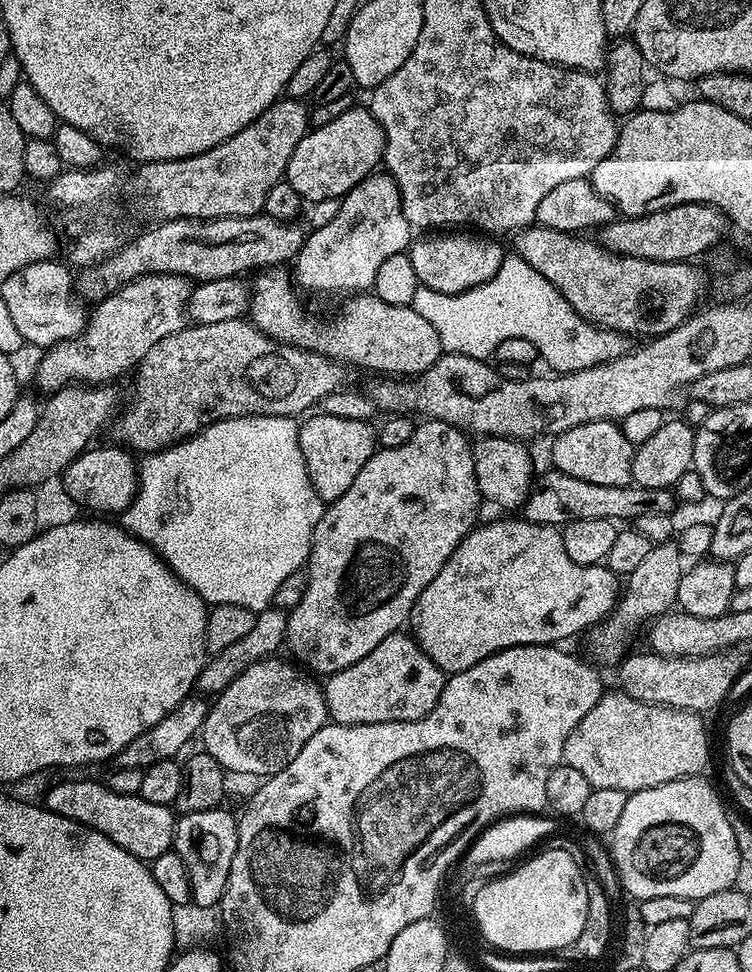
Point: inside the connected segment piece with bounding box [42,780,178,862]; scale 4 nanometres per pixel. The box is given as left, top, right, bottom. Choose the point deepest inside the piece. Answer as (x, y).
(145, 829)

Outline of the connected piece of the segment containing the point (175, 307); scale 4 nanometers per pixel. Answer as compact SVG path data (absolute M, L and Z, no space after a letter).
M162 274L161 276L140 276L137 280L131 280L124 284L117 292L111 292L103 300L91 309L90 317L84 325L84 331L78 333L73 340L63 340L47 349L36 368L36 384L44 391L44 394L51 394L59 391L60 388L69 386L104 386L109 382L116 382L123 372L131 373L139 365L142 358L162 338L179 332L186 324L186 313L188 311L188 299L192 293L194 284L187 276L174 276Z

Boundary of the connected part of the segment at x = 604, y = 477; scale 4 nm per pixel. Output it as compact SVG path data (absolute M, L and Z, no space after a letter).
M610 420L586 422L559 433L552 444L551 467L562 474L594 482L601 486L626 486L632 483L634 445L626 438L619 423Z

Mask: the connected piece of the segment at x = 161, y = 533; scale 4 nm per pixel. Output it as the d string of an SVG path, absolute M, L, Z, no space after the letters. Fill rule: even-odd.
M231 416L229 420L219 420L203 428L196 436L182 444L171 444L161 452L149 452L138 464L138 487L132 505L122 514L122 527L129 534L137 536L144 544L149 544L164 563L184 584L189 584L209 606L229 604L242 606L254 613L261 613L273 603L278 588L295 571L303 569L312 553L314 530L322 518L326 504L320 499L310 482L306 470L306 458L300 445L300 424L290 416Z

